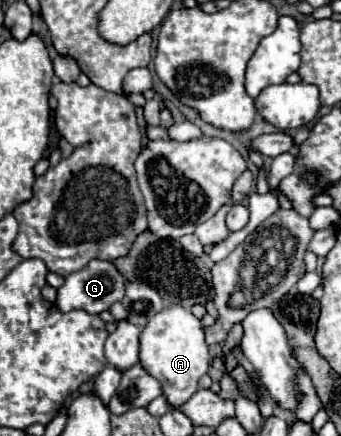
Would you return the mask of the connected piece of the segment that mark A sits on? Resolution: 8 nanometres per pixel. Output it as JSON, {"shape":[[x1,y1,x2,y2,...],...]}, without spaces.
{"shape":[[182,306,156,314,140,336,140,364,162,384,162,394,172,408,188,402,198,390,198,380,210,368,210,354,204,342,202,322,192,312,186,312]]}

